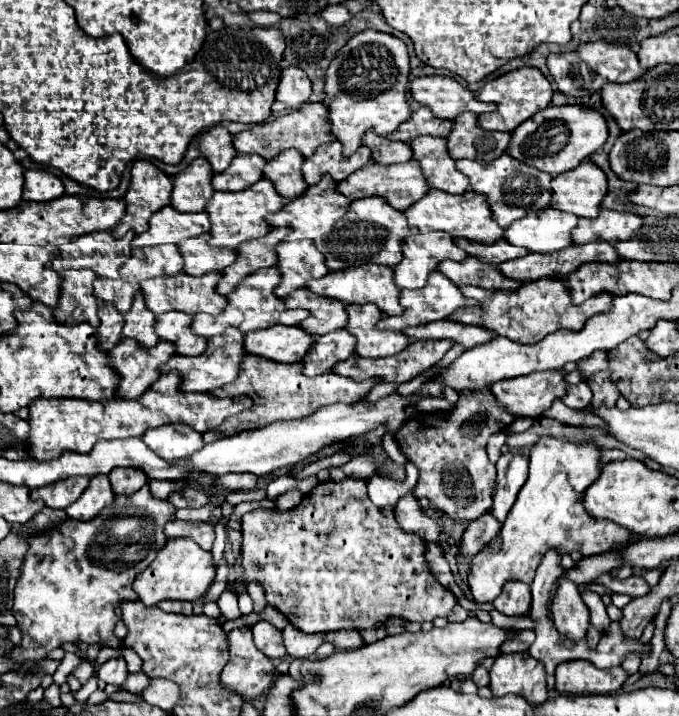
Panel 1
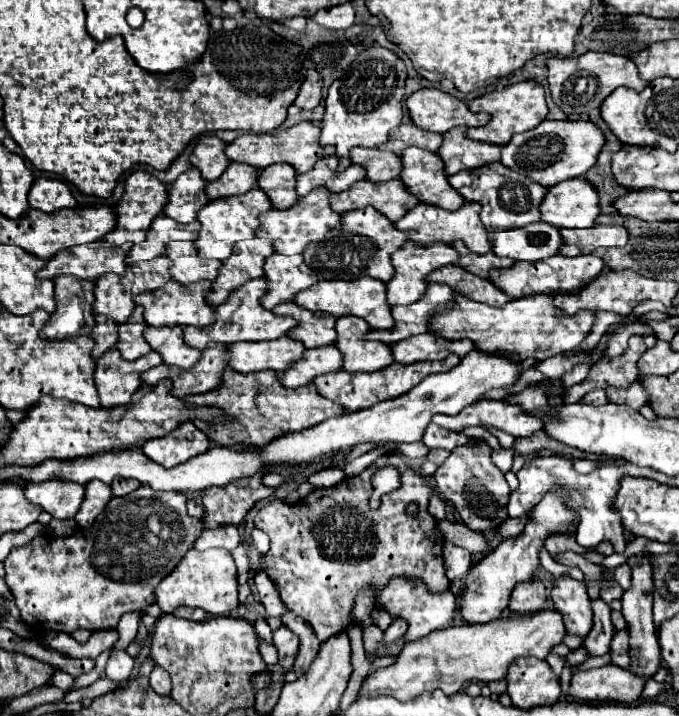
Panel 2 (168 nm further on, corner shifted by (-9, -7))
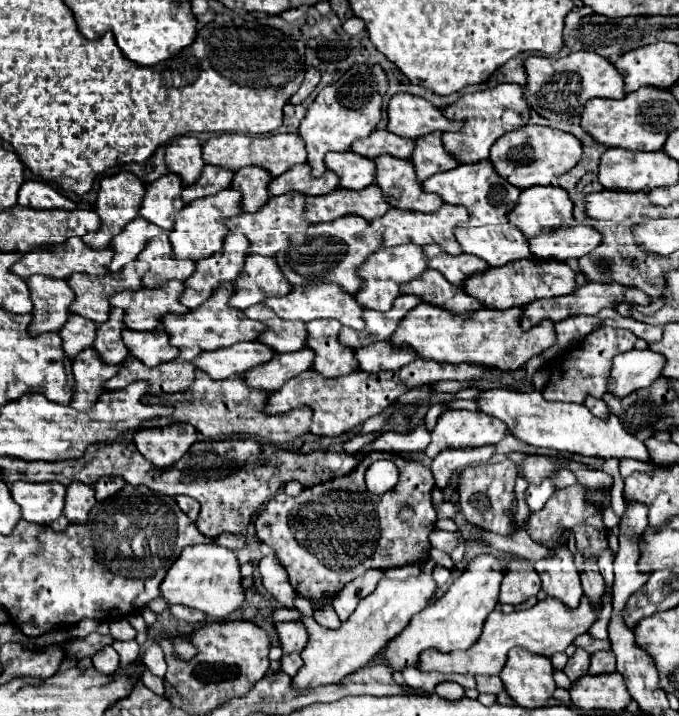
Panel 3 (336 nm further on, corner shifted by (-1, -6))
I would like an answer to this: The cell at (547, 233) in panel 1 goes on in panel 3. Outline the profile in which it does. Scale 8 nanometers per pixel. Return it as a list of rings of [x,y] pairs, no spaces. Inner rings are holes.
[[[497,224],[497,226],[479,226],[479,228],[457,228],[457,242],[461,242],[463,252],[467,254],[475,254],[479,258],[483,258],[485,262],[489,262],[489,266],[505,266],[509,262],[515,260],[523,260],[529,258],[529,240],[527,236],[515,228],[513,224]]]

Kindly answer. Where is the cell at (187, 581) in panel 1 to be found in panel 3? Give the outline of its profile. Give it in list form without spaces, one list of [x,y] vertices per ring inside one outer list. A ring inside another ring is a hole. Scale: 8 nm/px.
[[[199,544],[199,546],[185,548],[177,558],[177,562],[169,568],[159,590],[161,590],[161,598],[169,606],[183,604],[205,612],[213,620],[223,620],[231,612],[239,610],[241,602],[245,600],[235,552],[215,544]]]

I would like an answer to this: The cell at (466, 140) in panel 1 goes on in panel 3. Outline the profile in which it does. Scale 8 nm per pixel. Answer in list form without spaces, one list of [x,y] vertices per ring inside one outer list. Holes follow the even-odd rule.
[[[441,132],[427,134],[425,138],[417,138],[417,146],[411,160],[415,164],[417,178],[421,178],[421,182],[437,172],[447,172],[453,170],[457,164],[461,164],[453,154],[445,150]]]

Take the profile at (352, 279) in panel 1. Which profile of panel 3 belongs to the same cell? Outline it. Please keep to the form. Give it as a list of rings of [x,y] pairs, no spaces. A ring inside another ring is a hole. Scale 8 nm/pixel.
[[[337,284],[297,286],[287,296],[283,296],[283,298],[269,298],[269,302],[265,302],[265,304],[271,310],[275,310],[275,314],[279,314],[283,320],[311,322],[311,320],[317,320],[317,318],[335,318],[343,326],[349,326],[349,328],[355,328],[355,330],[363,330],[365,328],[365,320],[363,320],[365,308],[357,302],[355,294],[349,294],[349,292],[341,290],[341,286],[337,286]]]

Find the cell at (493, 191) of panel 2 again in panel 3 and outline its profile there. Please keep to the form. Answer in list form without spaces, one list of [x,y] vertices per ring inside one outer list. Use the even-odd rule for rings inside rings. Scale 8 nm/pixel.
[[[481,160],[475,164],[461,164],[449,172],[441,172],[431,176],[423,182],[425,192],[435,192],[447,204],[461,204],[469,210],[469,224],[471,226],[485,226],[485,224],[505,224],[509,222],[509,212],[517,206],[521,190],[509,182],[505,182],[489,160]],[[499,194],[499,198],[497,198]]]

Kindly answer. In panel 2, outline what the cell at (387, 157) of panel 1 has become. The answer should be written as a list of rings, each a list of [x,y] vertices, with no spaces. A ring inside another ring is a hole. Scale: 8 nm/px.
[[[355,147],[353,151],[349,151],[349,157],[351,157],[351,163],[365,167],[367,181],[373,181],[373,183],[395,179],[401,173],[401,159],[391,151]]]

